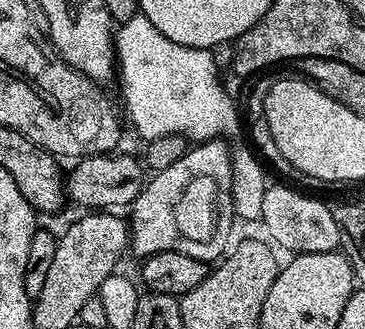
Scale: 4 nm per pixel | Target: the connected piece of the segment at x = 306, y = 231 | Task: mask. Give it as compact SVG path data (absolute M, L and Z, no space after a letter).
M266 186L260 222L265 223L266 229L269 230L268 238L278 248L281 246L283 250L289 251L288 253L310 255L335 251L341 247L341 230L330 204L320 203L319 200L312 199L301 191L292 191L289 187Z

